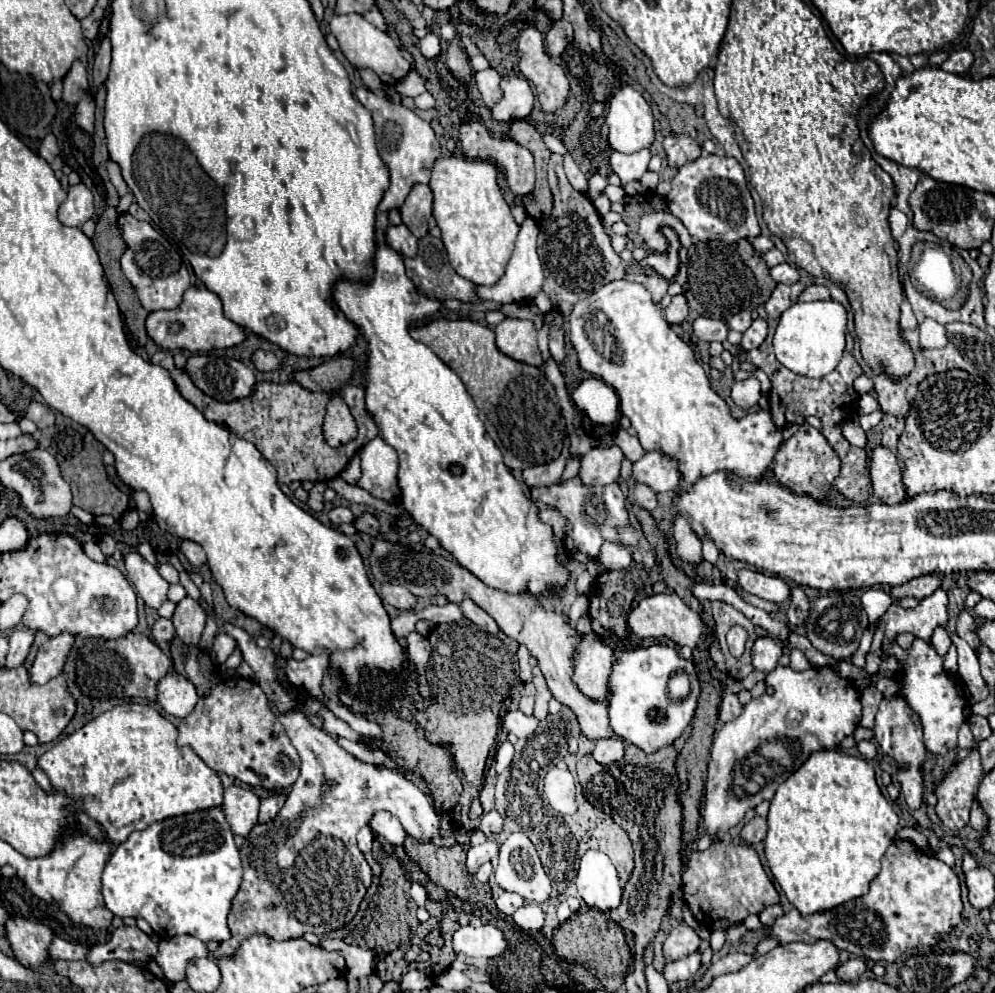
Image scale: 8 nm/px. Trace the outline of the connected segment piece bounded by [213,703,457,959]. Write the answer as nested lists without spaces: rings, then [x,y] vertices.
[[[269,703],[269,707],[283,725],[287,737],[291,739],[291,745],[299,751],[301,775],[297,783],[291,787],[291,793],[281,813],[271,823],[255,825],[251,833],[245,837],[245,843],[241,847],[241,861],[245,869],[243,883],[233,899],[233,907],[229,913],[231,939],[219,943],[217,951],[213,953],[215,959],[233,957],[241,943],[251,935],[265,935],[275,941],[285,941],[301,937],[303,933],[323,935],[327,931],[339,929],[347,923],[347,907],[351,921],[359,909],[365,891],[371,885],[371,867],[367,865],[363,853],[359,851],[355,837],[357,831],[363,825],[367,825],[377,811],[386,810],[396,816],[406,834],[418,841],[432,841],[439,847],[457,845],[455,835],[451,831],[441,829],[439,817],[429,805],[423,791],[417,789],[403,775],[355,759],[345,749],[341,749],[337,741],[331,735],[327,735],[327,731],[315,727],[303,713],[295,709],[281,713],[273,703]]]

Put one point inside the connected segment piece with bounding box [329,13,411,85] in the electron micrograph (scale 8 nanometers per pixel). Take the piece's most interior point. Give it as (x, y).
(366, 47)

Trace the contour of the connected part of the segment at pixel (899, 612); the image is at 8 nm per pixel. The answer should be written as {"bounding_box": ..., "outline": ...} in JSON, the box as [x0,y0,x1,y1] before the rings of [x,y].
{"bounding_box":[879,589,947,639],"outline":[[[943,589],[919,601],[913,609],[903,609],[893,603],[879,619],[885,625],[885,637],[895,639],[899,633],[913,633],[921,639],[931,639],[935,627],[947,625],[947,593]]]}

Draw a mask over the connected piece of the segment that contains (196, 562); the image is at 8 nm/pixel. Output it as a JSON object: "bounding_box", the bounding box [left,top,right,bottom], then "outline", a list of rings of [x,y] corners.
{"bounding_box":[181,541,207,567],"outline":[[[183,541],[181,543],[181,551],[183,551],[183,555],[187,557],[187,561],[193,567],[199,567],[199,565],[203,565],[207,561],[203,547],[199,543],[195,543],[195,541]]]}

